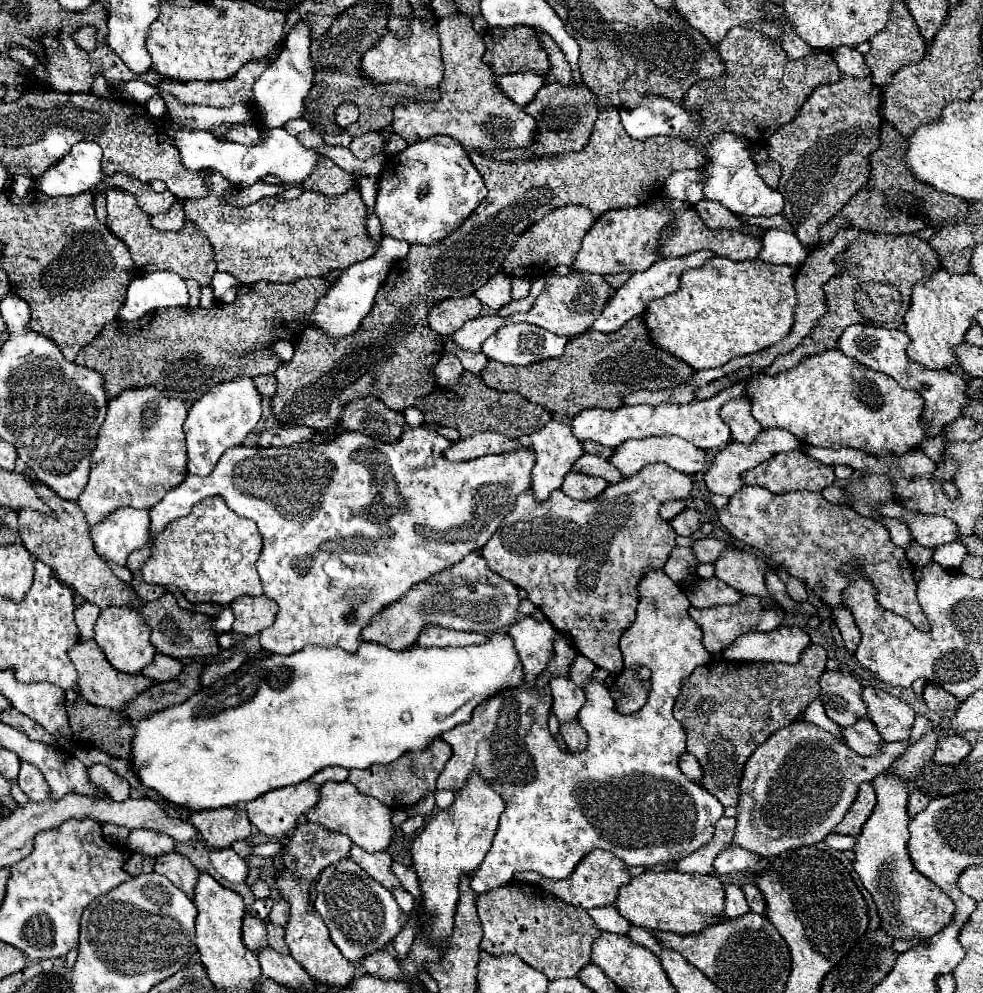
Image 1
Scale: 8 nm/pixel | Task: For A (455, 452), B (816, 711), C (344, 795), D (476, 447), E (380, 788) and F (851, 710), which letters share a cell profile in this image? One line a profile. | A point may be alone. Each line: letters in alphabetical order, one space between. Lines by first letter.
A D
B
C
E
F

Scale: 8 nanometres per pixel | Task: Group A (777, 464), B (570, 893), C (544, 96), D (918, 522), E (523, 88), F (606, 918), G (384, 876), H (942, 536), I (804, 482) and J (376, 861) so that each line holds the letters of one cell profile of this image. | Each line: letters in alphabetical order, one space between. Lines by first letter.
A I
B
C
D H
E
F
G J

